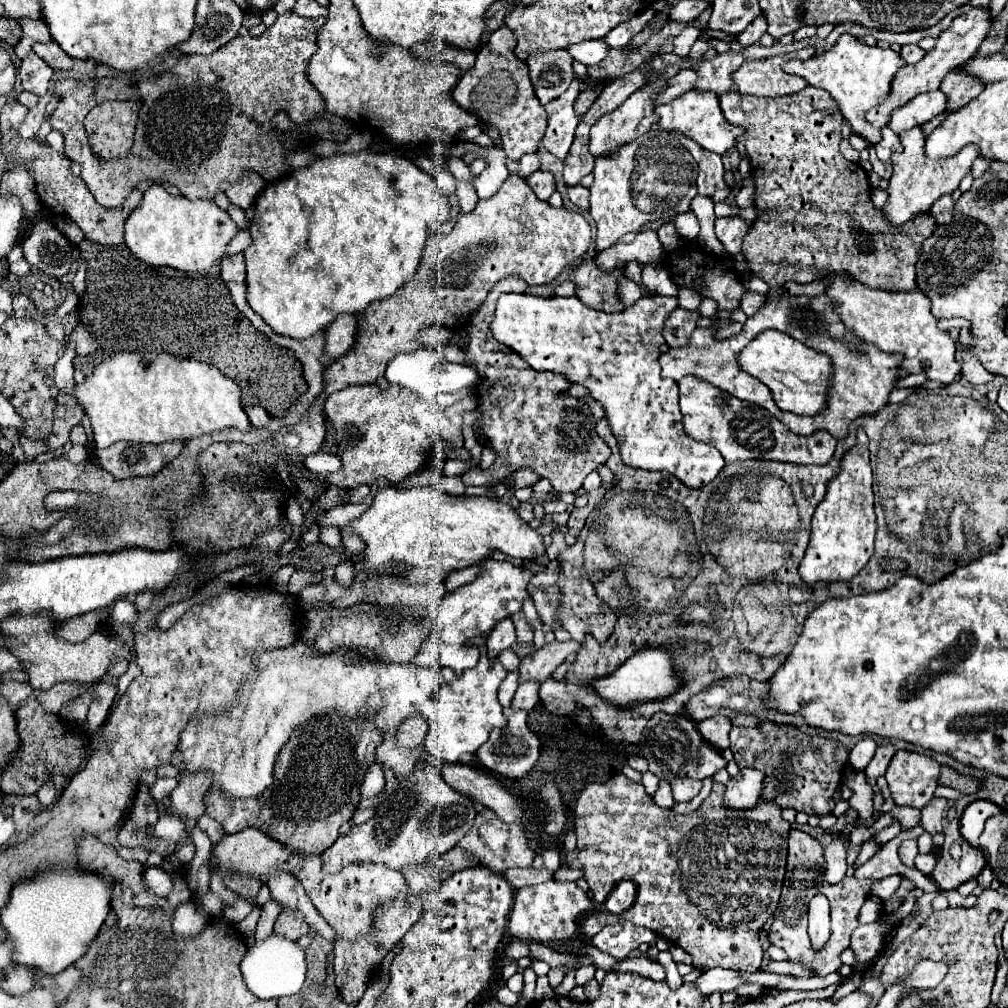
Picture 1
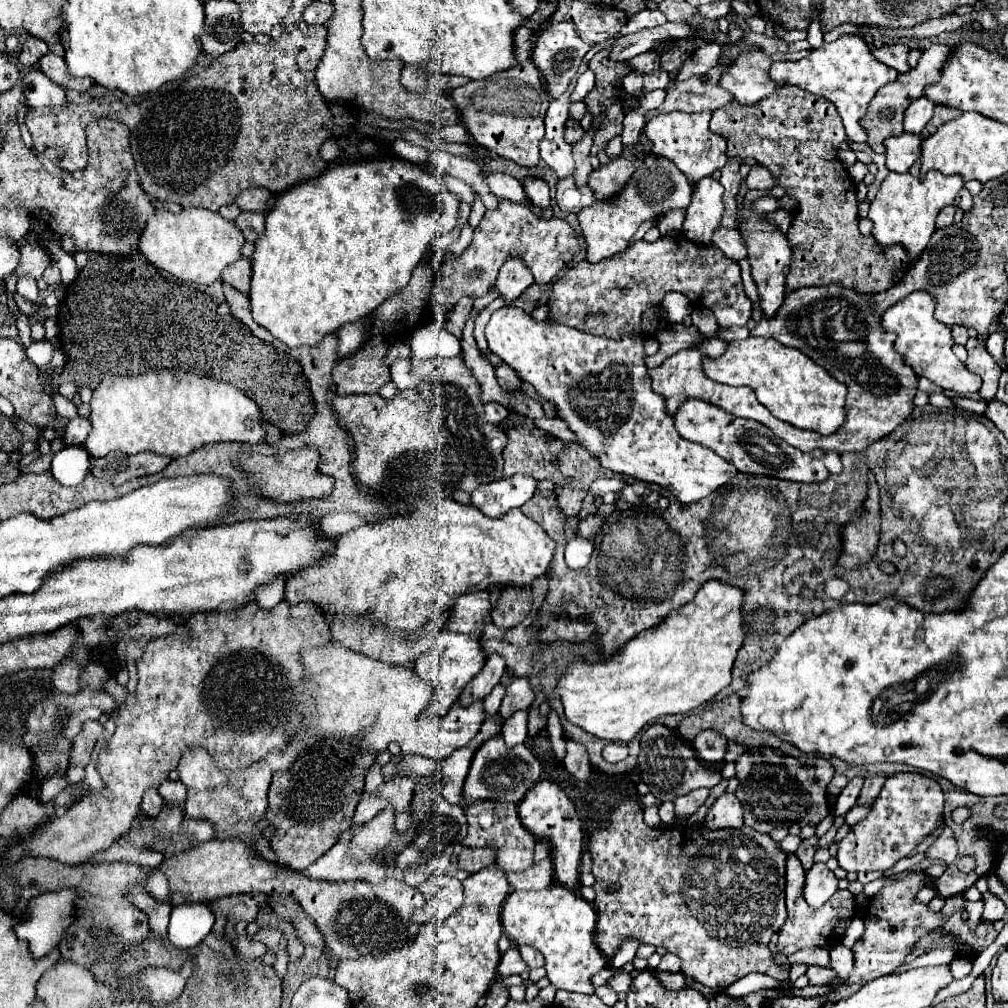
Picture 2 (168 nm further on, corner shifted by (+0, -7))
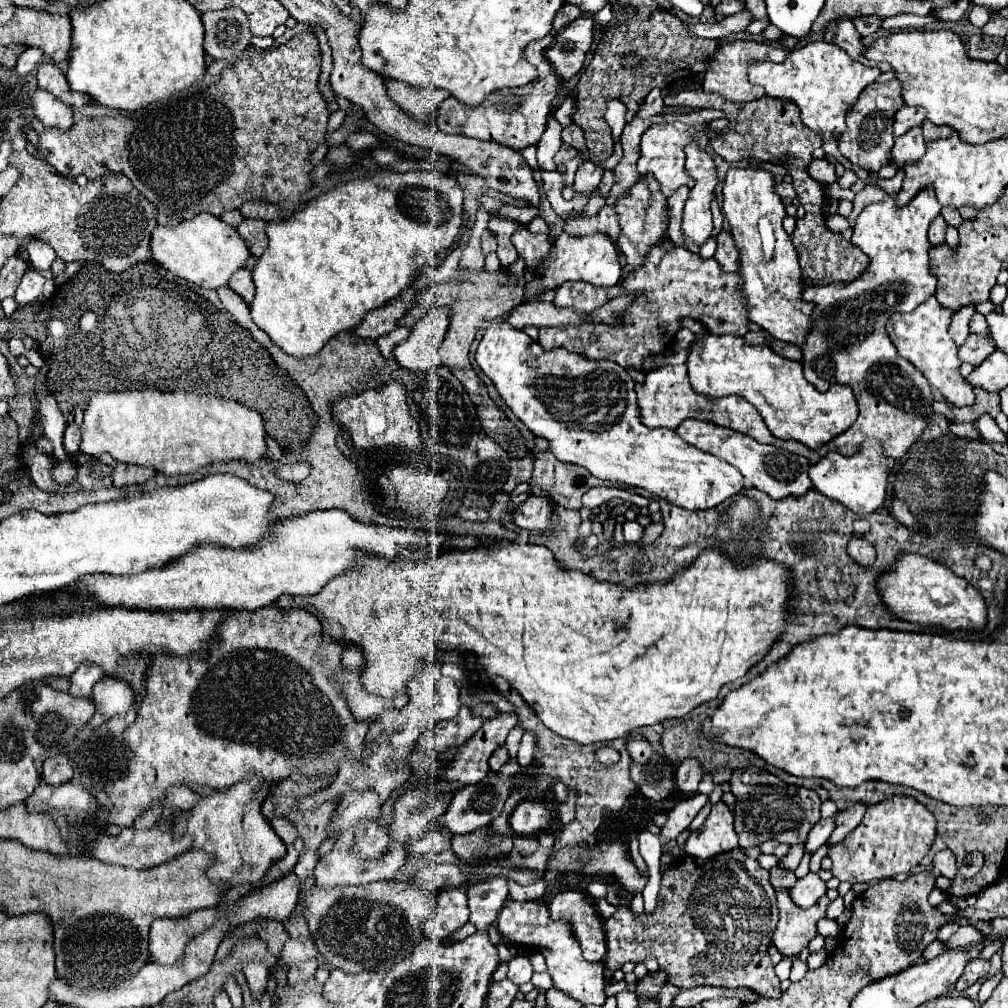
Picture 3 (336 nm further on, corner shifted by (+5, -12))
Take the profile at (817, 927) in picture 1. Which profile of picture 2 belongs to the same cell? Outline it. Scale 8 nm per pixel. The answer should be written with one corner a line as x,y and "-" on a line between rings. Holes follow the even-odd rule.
815,863
805,879
803,897
811,909
821,907
837,891
837,877
823,863

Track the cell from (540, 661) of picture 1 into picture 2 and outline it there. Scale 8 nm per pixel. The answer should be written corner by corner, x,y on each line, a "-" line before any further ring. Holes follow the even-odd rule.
515,679
509,687
507,687
507,693
501,701
501,707
499,707
499,713
501,719
509,719
515,711
519,709
529,709
531,703
535,699
535,693
529,685
527,679

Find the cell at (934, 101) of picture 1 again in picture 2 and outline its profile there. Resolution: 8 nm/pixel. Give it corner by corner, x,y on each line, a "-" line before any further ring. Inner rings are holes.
919,97
915,99
907,109
905,109
905,119
903,119
903,125
905,125
905,131
907,133
921,133
927,125
927,121
931,119
933,115
933,103
925,97

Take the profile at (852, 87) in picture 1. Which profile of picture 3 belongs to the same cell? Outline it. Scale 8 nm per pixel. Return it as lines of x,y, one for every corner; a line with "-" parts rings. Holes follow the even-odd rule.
810,42
794,52
790,52
788,60
776,62
754,62
750,66
750,84
762,86
772,98
790,98
802,114
802,122
820,132
830,132
840,136
846,132
844,116
856,104
860,92
880,78
880,68
864,66
848,56
836,44
830,42

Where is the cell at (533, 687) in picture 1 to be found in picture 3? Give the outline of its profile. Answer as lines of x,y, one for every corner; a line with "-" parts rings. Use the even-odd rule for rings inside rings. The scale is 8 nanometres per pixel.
502,744
502,746
498,746
496,748
496,752
490,756
490,760
488,760
488,764
490,764
490,770
500,770
500,766
504,764
504,762
508,762
508,748
506,748
506,744

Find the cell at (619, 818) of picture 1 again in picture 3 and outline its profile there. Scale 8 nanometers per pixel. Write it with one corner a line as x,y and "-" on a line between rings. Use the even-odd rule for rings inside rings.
734,848
726,854
722,852
722,856
714,856
714,860
708,860
702,868
698,868
692,856
684,856
684,860
678,862
674,868
666,868
662,872
662,886
658,892
658,910
654,910
652,914
642,912
636,916
628,906
620,904
618,884
606,882
606,888
606,900
616,908
616,912
604,920
608,948
604,964
610,970
618,970
624,966
624,962
630,960
642,962
646,956
656,956
660,968
670,976
670,984
678,988
752,988
754,992
770,998
778,998
782,994
780,978
774,974
774,964
768,958
768,946
778,924
776,890
770,884
768,870
764,870
758,860
748,856
742,848

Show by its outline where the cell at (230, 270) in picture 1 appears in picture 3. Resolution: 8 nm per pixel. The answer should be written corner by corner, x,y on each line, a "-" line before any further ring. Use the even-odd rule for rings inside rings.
240,268
238,272
234,272
234,276
230,278
228,286
236,294
240,294
246,304
252,302
252,298
254,298
254,282
252,282
252,274
250,274
248,268

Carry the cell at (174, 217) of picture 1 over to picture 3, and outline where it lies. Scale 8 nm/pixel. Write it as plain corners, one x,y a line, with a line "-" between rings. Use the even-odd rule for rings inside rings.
198,214
192,220
184,220
178,226
156,226
150,238
152,258
168,272
192,282
200,288
220,288
230,276
244,266
250,252
236,228
228,226
216,216

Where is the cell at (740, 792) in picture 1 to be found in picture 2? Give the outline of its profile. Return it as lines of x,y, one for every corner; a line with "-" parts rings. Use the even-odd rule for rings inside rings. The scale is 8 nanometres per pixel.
723,793
707,811
703,825
707,829
733,829
743,825
743,809
739,799
733,793

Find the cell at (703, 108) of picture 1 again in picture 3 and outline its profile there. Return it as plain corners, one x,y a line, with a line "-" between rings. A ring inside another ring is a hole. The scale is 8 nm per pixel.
712,120
710,122
710,132
702,132
702,126
690,126
680,122
668,122
668,124
652,124
644,134
642,134
642,144
640,144
640,160
638,160
638,172
640,176
646,174
654,174
654,178
660,184
660,192
664,192
664,196
672,196
674,190
678,190
680,186
690,186
690,176
686,176
686,168
684,168
684,152
682,148
686,144
690,144
690,140
698,140
698,144
706,144
706,140
714,134
718,134
722,128
728,126
728,120

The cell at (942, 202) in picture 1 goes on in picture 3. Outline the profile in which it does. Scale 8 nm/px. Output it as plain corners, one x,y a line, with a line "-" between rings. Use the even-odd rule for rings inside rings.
938,216
932,224
930,224
930,232
928,232
928,240
930,244
942,244
944,242
944,236
946,236
946,220
942,216

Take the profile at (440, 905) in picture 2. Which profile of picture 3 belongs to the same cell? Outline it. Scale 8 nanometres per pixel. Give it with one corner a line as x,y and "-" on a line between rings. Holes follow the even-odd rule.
442,888
442,892
436,892
436,916
432,920
432,932
436,936
450,936
454,930
462,928
468,922
468,904
464,888

